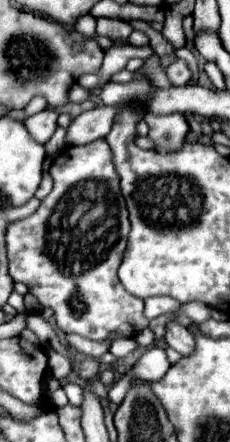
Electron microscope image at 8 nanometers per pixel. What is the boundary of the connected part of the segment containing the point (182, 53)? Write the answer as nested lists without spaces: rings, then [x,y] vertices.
[[[182,47],[175,49],[175,54],[178,59],[184,60],[187,65],[189,66],[191,72],[192,72],[192,78],[188,82],[189,85],[195,85],[198,77],[199,77],[199,70],[198,70],[198,62],[193,53],[187,48]]]

